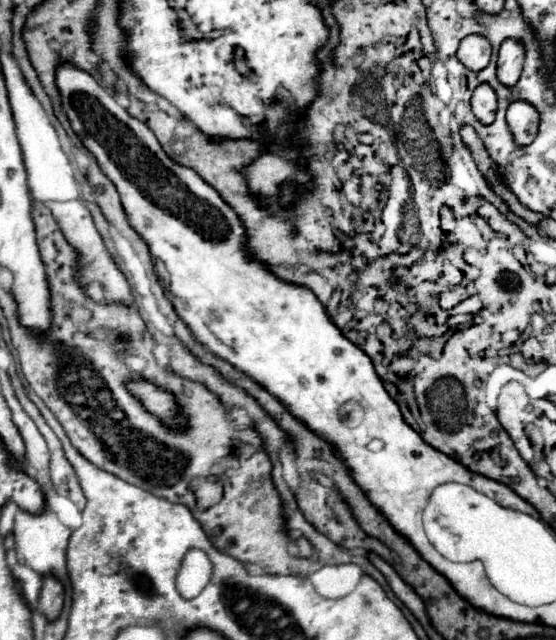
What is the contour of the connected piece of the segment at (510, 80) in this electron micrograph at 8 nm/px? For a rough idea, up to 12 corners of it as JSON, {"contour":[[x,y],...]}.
{"contour":[[504,40],[498,52],[496,76],[514,86],[524,62],[524,46]]}

